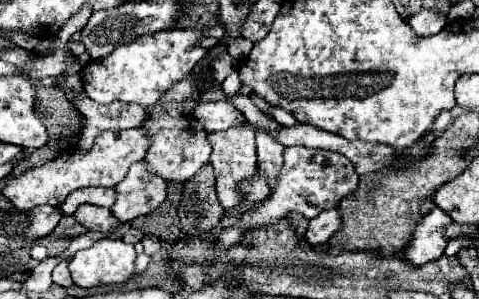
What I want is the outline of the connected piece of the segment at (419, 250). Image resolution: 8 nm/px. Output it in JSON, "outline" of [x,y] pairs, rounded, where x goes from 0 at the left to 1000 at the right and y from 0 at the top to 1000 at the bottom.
{"outline":[[[908,692],[879,732],[879,739],[871,746],[871,759],[862,766],[866,779],[858,779],[858,799],[854,799],[854,813],[846,819],[846,833],[841,833],[841,866],[854,873],[854,880],[866,886],[866,893],[883,893],[887,880],[916,866],[916,860],[925,853],[925,833],[933,826],[933,799],[925,793],[925,766],[929,766],[937,746],[942,746],[942,726],[914,692]]]}

